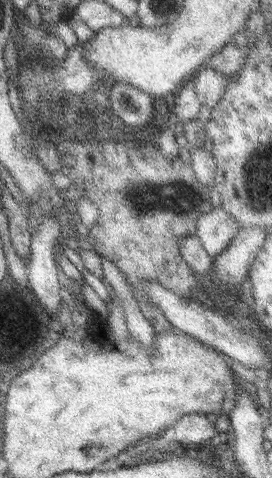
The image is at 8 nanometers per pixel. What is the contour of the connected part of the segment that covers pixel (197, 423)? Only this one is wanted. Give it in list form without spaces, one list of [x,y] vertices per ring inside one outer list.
[[[189,413],[174,422],[169,438],[191,448],[191,444],[209,440],[215,433],[211,417]]]

